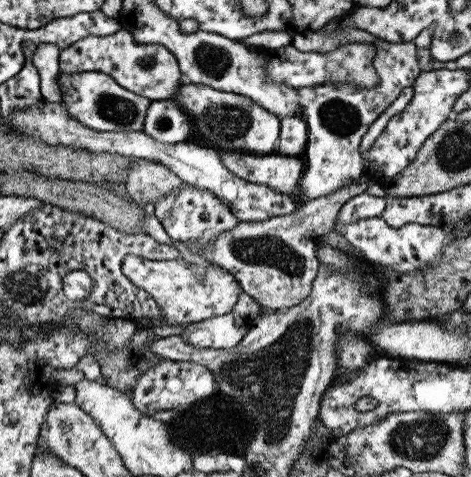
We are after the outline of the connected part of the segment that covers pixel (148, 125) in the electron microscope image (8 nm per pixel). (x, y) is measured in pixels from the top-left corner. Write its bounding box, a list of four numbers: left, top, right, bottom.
[142,99,193,143]

